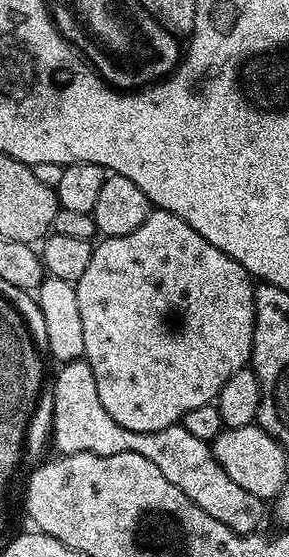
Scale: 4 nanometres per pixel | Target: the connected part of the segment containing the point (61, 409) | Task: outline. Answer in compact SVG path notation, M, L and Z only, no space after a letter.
M84 360L67 362L58 370L61 371L58 372L57 379L53 382L53 446L57 449L58 455L115 456L119 452L135 452L139 456L147 456L147 460L151 460L151 464L155 464L155 468L159 468L159 472L163 472L163 476L167 476L167 480L171 480L171 484L175 484L175 488L179 488L179 492L183 492L183 496L187 496L187 500L191 500L196 506L203 508L203 512L207 512L207 516L215 516L215 520L219 520L219 524L227 524L227 528L231 528L236 534L243 535L252 534L260 527L257 525L260 524L265 510L267 514L266 503L262 499L251 496L251 492L247 492L247 488L239 488L239 484L235 484L235 480L231 480L231 476L227 476L227 472L223 472L223 468L215 460L210 443L191 436L191 432L187 432L187 428L183 424L168 426L159 432L131 432L127 428L115 424L115 420L111 420L107 408L103 408L103 404L99 400L99 388L95 388L95 372L91 372L88 362Z

